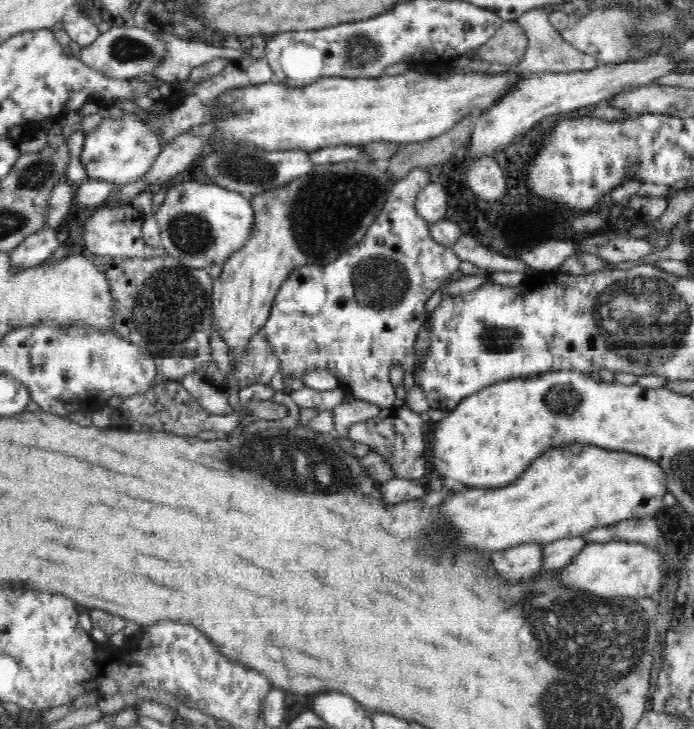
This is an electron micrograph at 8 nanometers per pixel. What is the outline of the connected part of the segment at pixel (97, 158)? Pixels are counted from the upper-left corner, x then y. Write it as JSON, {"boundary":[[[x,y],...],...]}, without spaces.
{"boundary":[[[140,112],[128,114],[126,118],[101,118],[100,124],[85,135],[84,150],[81,151],[80,159],[88,171],[89,180],[122,185],[142,178],[150,170],[163,148],[158,142],[158,136],[154,136],[154,132],[142,124],[146,116],[146,112]]]}

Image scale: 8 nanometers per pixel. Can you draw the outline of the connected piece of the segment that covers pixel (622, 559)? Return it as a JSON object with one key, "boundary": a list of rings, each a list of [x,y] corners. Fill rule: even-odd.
{"boundary":[[[610,541],[605,543],[585,543],[584,548],[574,556],[573,561],[560,571],[564,586],[614,598],[618,596],[650,596],[662,588],[664,576],[660,576],[664,554],[648,548],[648,543]]]}

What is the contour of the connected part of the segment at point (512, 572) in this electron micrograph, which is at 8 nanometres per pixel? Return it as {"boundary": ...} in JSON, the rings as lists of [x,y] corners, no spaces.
{"boundary":[[[521,543],[496,551],[491,556],[496,560],[496,566],[500,566],[498,573],[508,579],[532,578],[532,574],[538,574],[542,568],[544,543]]]}

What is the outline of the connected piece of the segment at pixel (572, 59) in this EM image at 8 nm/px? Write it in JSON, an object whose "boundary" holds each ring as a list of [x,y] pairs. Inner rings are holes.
{"boundary":[[[540,9],[528,10],[527,13],[516,17],[514,22],[524,29],[529,44],[526,52],[519,63],[515,64],[515,70],[526,71],[526,74],[572,72],[575,70],[588,70],[598,64],[595,58],[589,54],[584,54],[578,49],[572,48],[562,41],[562,37],[549,21],[549,14]]]}

